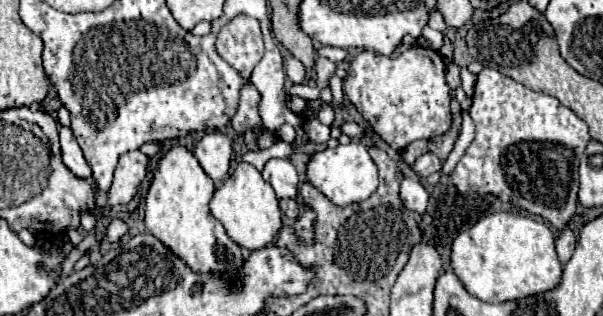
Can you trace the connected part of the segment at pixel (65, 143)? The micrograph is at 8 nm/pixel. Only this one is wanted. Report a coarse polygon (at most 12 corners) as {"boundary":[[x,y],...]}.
{"boundary":[[60,128],[62,162],[78,178],[92,176],[72,130]]}

